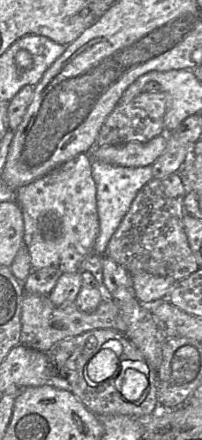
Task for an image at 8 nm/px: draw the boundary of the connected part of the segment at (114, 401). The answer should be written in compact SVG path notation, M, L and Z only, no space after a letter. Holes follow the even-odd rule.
M94 329L83 334L65 338L55 343L45 352L49 361L48 384L58 389L72 392L83 405L97 416L125 415L132 418L147 418L153 413L162 410L157 400L157 377L156 370L147 361L141 351L122 333L114 329ZM112 341L110 347L120 357L120 366L126 361L143 360L150 370L150 383L146 397L137 402L130 402L122 397L117 384L116 376L101 383L90 380L86 374L86 366L92 357L102 349L104 343Z

